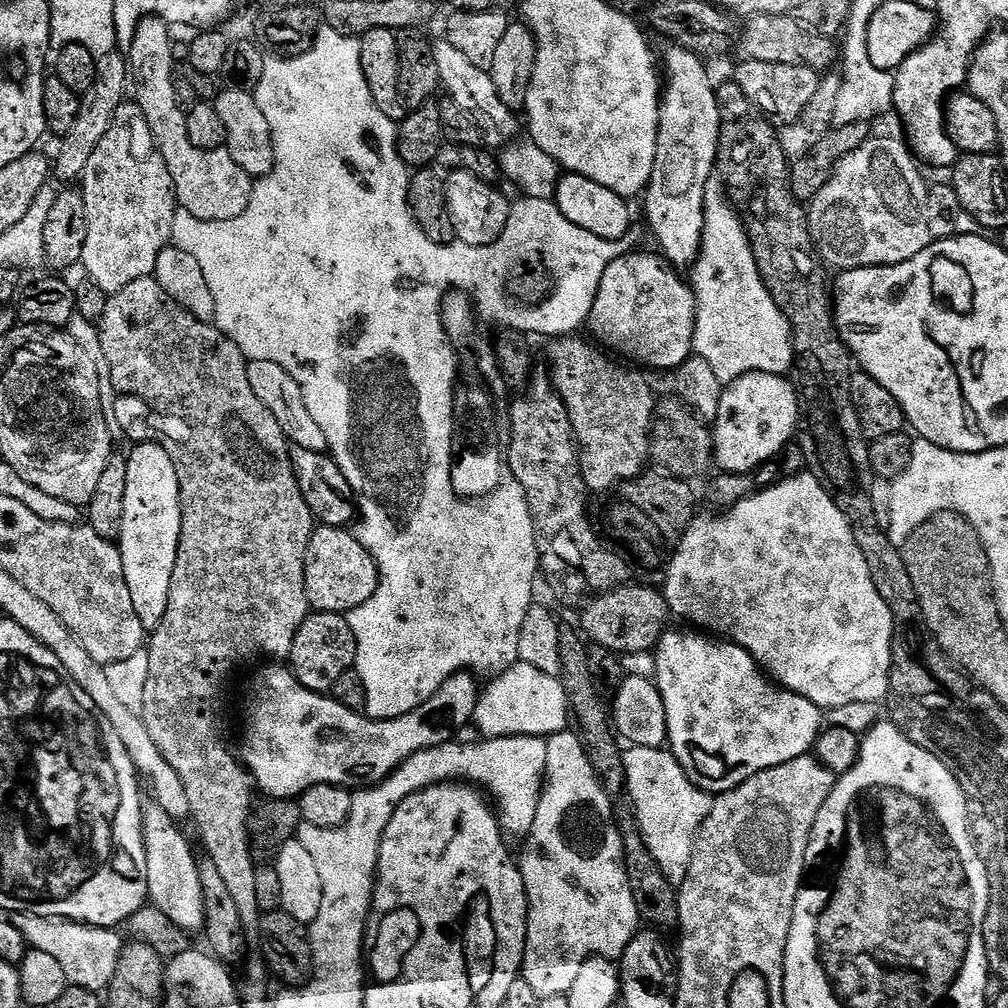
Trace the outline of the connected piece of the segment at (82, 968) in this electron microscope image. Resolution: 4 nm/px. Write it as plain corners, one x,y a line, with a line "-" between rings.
14,912
11,913
10,921
21,931
29,949
42,950
42,954
51,954
61,964
71,987
85,988
97,994
103,993
114,978
120,954
126,947
125,941
120,941
119,931
95,928
89,924
80,924
77,920

